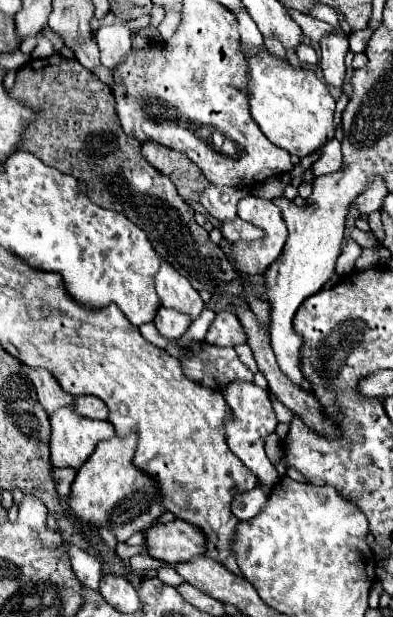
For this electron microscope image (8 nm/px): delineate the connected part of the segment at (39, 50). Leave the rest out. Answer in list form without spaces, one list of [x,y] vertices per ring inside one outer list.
[[[42,34],[37,35],[37,45],[33,50],[31,57],[33,59],[44,59],[55,52],[52,43]]]

